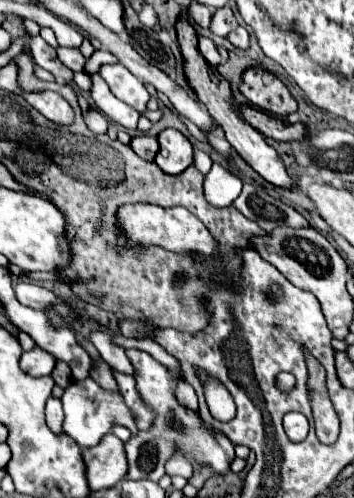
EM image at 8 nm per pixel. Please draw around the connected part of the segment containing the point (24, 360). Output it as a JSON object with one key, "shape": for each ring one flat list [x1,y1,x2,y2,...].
{"shape":[[38,346,20,356,20,368,34,378,48,376,54,370,54,364,56,364,56,358,42,352]]}

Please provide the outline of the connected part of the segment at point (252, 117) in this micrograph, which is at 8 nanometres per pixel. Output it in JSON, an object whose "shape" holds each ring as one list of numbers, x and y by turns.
{"shape":[[238,106,238,110,254,130,258,130,268,138,290,142,290,140,302,140,302,136,306,136,306,128,302,124,290,124,282,118,274,118,250,106]]}

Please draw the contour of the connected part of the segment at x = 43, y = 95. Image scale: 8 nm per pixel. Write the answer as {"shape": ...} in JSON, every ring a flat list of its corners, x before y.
{"shape":[[24,92,24,100,36,108,42,116,52,120,54,124,66,126,74,122,74,110,70,104,56,92,38,92,38,94,28,94]]}

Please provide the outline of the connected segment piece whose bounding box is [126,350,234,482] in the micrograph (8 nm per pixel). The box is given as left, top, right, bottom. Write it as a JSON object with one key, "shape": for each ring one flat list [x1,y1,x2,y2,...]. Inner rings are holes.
{"shape":[[126,350,126,356,132,360,132,364,138,370,136,380,138,380,138,390,140,390,142,398,158,414,154,420,154,428,150,428,150,432,138,432,138,436,132,436,126,442,126,456,128,456,126,480,144,480,146,478,146,480,158,482,164,476,164,464,170,458,170,452,174,448,180,448,188,460,194,458,198,464,210,466,218,474,228,472,228,466,234,460,234,444,222,434,214,436,214,434,206,432,202,428,204,422,198,416,198,412,192,412,176,402,176,398,174,398,176,382,170,378,168,370,158,360,154,360,150,354,146,354,142,350]]}

